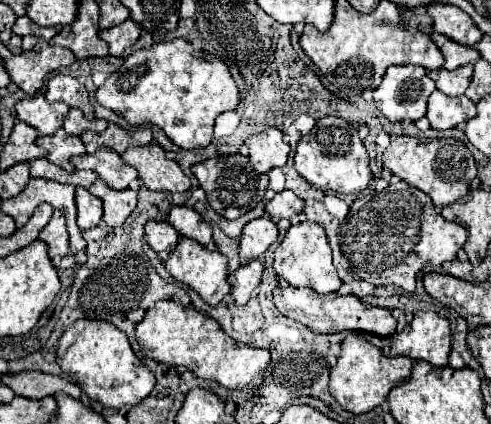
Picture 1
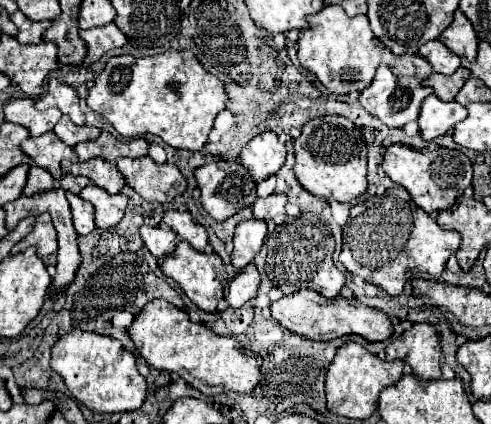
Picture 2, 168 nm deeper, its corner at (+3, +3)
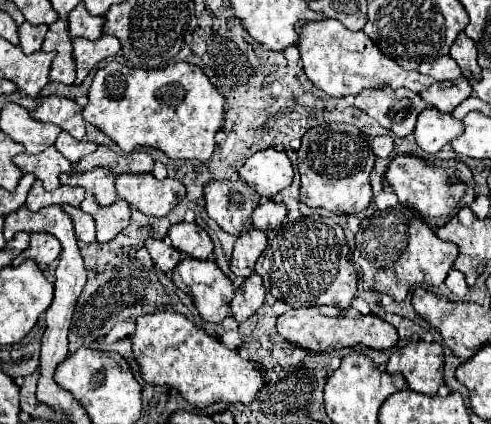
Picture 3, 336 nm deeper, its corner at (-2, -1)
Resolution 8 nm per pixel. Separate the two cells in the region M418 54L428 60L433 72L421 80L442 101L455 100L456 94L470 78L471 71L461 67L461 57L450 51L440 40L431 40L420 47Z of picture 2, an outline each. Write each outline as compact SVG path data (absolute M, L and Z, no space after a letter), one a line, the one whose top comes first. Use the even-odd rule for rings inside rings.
M431 40L420 47L418 54L428 60L433 72L452 75L461 67L461 57L450 51L440 40Z
M460 67L452 75L444 75L432 72L424 80L421 80L425 86L433 89L433 93L442 101L455 100L456 94L464 83L470 78L471 71L466 67Z

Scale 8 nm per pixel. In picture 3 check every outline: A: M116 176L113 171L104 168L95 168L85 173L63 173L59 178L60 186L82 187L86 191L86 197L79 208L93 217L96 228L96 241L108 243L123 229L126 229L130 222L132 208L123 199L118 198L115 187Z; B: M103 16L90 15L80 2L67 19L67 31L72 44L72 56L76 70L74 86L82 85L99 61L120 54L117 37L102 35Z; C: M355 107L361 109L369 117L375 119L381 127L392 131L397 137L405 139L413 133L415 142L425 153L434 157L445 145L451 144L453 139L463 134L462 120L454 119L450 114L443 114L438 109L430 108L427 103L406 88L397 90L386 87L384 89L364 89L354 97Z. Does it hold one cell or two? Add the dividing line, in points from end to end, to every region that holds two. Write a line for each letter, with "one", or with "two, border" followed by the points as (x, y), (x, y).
A: two, border (86, 192), (90, 192), (94, 199), (103, 206), (110, 204), (118, 198)
B: two, border (102, 35), (92, 40), (81, 36), (71, 38)
C: two, border (428, 107), (417, 116), (413, 132)

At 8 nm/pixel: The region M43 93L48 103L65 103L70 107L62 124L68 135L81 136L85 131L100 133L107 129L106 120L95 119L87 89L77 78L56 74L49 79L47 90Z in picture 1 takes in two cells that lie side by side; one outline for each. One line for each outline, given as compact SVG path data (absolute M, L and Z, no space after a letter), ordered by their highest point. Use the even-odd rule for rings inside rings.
M62 73L56 74L49 79L47 90L43 93L48 103L65 103L70 108L79 108L84 119L95 119L87 89L77 78Z
M70 108L65 121L62 124L64 132L70 136L81 136L85 131L94 133L103 132L107 129L108 122L102 119L84 119L79 108Z

